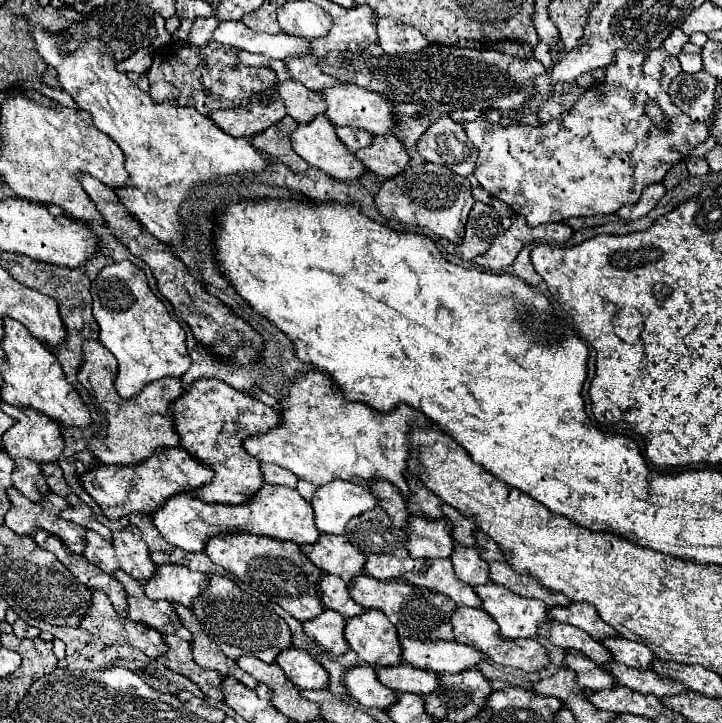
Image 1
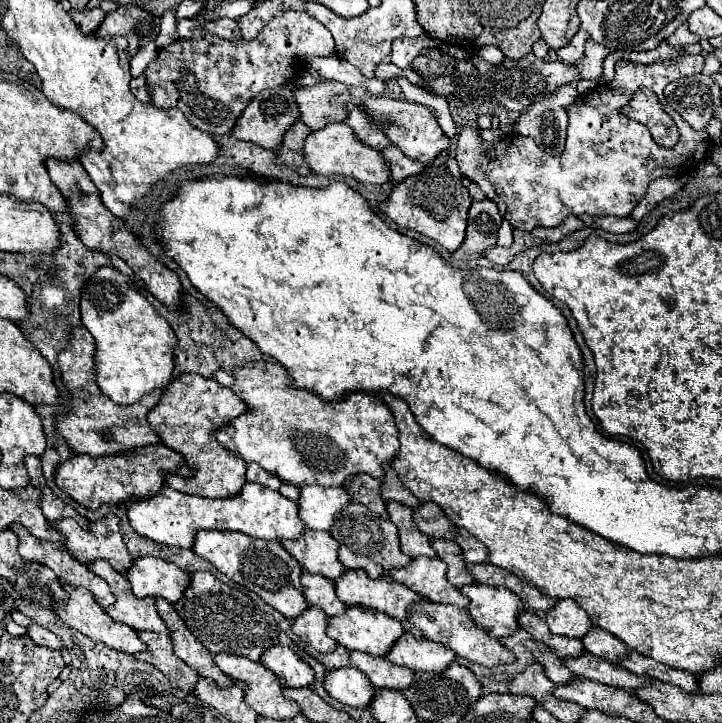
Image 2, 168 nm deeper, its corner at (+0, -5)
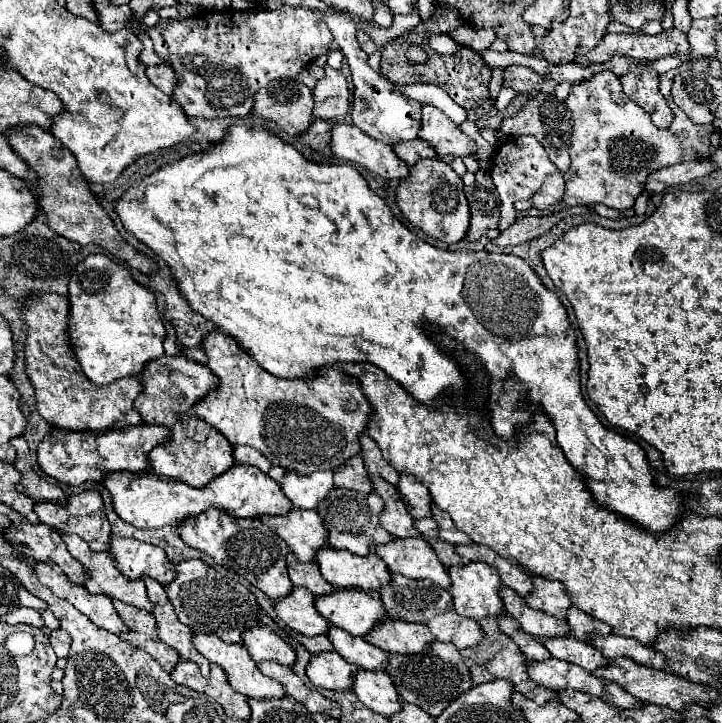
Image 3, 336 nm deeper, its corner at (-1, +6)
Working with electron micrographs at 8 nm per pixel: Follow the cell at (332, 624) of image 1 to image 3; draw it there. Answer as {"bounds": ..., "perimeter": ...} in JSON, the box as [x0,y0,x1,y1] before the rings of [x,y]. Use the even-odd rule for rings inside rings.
{"bounds":[273,587,329,635],"perimeter":[[[293,587],[287,597],[281,597],[273,603],[279,619],[297,633],[303,635],[321,635],[329,627],[329,623],[317,613],[315,597],[309,589]]]}

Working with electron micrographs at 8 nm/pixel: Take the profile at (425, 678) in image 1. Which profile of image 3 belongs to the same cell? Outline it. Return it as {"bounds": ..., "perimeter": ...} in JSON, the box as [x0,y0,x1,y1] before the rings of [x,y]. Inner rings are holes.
{"bounds":[327,625,387,671],"perimeter":[[[333,625],[327,629],[327,637],[329,637],[333,649],[347,663],[355,663],[361,669],[369,669],[369,671],[385,669],[387,653],[377,649],[375,645],[369,645],[363,637],[355,637],[355,635],[351,635],[339,627],[333,627]]]}

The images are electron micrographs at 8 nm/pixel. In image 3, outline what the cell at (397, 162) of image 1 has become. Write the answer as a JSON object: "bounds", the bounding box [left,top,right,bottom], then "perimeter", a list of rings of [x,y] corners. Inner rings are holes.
{"bounds":[393,139,437,165],"perimeter":[[[421,139],[397,143],[393,149],[395,149],[395,153],[397,153],[399,157],[403,157],[403,161],[405,161],[407,165],[415,165],[415,163],[419,161],[419,157],[421,157],[421,159],[423,159],[423,157],[429,157],[429,159],[435,159],[435,157],[437,157],[437,151],[435,151],[431,145],[427,145],[425,141],[421,141]]]}

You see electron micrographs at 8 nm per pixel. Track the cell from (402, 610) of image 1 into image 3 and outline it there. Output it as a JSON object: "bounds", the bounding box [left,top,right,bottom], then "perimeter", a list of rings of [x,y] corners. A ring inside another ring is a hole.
{"bounds":[315,547,391,591],"perimeter":[[[321,547],[315,561],[319,563],[323,579],[333,587],[357,587],[371,591],[389,583],[391,577],[385,561],[375,553],[359,557],[349,551]]]}

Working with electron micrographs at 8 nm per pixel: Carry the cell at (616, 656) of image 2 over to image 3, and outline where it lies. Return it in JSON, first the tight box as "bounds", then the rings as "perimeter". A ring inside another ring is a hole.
{"bounds":[567,607,611,641],"perimeter":[[[571,607],[567,611],[567,625],[573,631],[573,635],[577,639],[581,639],[581,641],[585,641],[589,633],[601,633],[601,635],[609,635],[611,633],[609,625],[605,625],[603,621],[597,621],[593,617],[589,617],[587,613],[583,613],[583,611],[575,609],[575,607]]]}

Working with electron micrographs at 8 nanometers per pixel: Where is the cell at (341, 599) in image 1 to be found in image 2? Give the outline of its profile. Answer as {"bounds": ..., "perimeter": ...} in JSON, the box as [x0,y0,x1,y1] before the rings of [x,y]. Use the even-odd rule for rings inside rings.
{"bounds":[302,572,346,616],"perimeter":[[[302,572],[302,588],[304,588],[304,596],[308,600],[310,606],[316,606],[320,610],[324,610],[328,616],[338,616],[346,612],[346,604],[338,600],[336,590],[334,590],[334,582],[326,576],[320,574],[310,574],[310,572]]]}

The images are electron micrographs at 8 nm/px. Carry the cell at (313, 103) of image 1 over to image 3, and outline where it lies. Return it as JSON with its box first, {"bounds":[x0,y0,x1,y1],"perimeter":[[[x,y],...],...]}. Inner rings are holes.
{"bounds":[313,67,349,121],"perimeter":[[[325,67],[325,77],[313,89],[313,115],[317,119],[335,121],[349,111],[349,89],[345,75],[331,67]]]}

